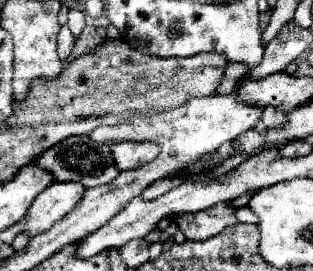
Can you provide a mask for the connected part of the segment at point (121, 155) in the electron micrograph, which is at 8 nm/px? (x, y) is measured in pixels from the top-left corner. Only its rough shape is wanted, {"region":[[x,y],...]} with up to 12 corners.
{"region":[[120,142],[110,148],[118,170],[140,168],[160,144]]}

